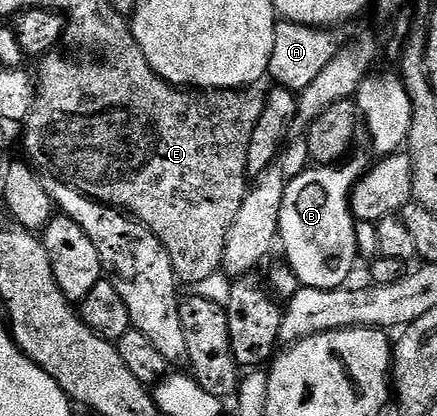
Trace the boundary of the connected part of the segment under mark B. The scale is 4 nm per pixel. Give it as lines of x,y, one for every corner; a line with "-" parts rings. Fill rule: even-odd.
347,162
313,165
285,185
278,242
284,245
287,266
296,274
300,286
339,290
358,263
356,222
350,199
352,188
360,179
362,166

